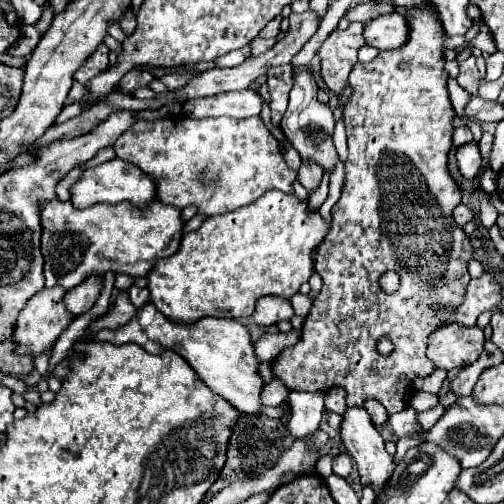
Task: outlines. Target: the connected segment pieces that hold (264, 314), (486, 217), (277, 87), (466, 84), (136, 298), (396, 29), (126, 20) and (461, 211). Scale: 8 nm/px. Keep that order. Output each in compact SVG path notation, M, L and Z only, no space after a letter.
M261 297L257 301L257 309L253 313L253 319L257 325L275 325L277 321L291 319L293 317L293 307L289 299L285 297Z
M481 197L481 223L489 229L495 221L497 221L497 209L493 207L493 203L491 203L491 199L489 197Z
M279 65L271 71L267 71L267 85L271 93L271 119L273 125L279 125L285 109L287 109L287 99L289 91L293 87L293 67L291 65Z
M469 57L465 61L459 63L459 75L457 75L457 81L463 89L467 89L473 97L477 95L477 85L479 85L479 71L477 71L477 65L475 65L475 59Z
M133 285L129 289L129 297L131 297L131 301L133 301L135 307L143 307L143 305L149 303L149 289L141 289L141 287Z
M399 13L381 15L365 23L363 35L367 43L377 49L399 49L399 45L407 43L409 25L407 25L407 19Z
M131 5L127 7L127 13L119 19L119 25L121 25L121 29L123 29L125 35L131 35L131 33L133 33L133 27L135 27L135 13L131 11Z
M461 203L461 205L453 211L453 219L455 219L455 223L457 223L457 225L461 225L461 227L463 227L463 225L467 225L467 223L473 219L473 213L471 213L471 209L469 209L467 205L463 205L463 203Z

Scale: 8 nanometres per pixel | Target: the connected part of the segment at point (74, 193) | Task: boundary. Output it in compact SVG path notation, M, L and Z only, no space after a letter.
M113 159L103 165L85 169L83 175L71 187L71 203L77 209L87 209L87 205L95 203L121 203L121 201L131 201L139 209L155 201L155 185L151 185L151 177L143 175L135 165L121 159Z

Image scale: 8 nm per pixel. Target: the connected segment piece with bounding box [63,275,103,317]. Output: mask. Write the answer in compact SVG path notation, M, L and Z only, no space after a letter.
M91 275L81 285L77 285L75 289L69 289L63 297L63 303L67 305L67 311L73 317L79 317L79 315L87 313L93 307L93 303L97 301L97 297L101 293L101 287L103 287L103 283L95 275Z

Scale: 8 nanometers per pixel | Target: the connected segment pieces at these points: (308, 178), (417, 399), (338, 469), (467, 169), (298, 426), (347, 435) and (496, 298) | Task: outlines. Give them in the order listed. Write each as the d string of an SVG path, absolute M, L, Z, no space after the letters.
M303 161L301 167L299 167L299 171L297 171L299 183L301 183L309 193L313 193L315 187L319 187L321 177L323 177L323 171L315 165L315 161Z
M417 391L413 397L411 397L411 407L415 411L427 411L435 405L435 395L431 393L423 393L423 391Z
M339 453L335 459L333 459L333 473L341 475L341 477L347 477L351 473L351 457L347 453Z
M469 141L457 149L457 163L465 179L475 179L481 167L481 155L479 155L477 141Z
M291 391L287 403L291 405L291 411L293 411L293 417L287 427L295 437L305 437L319 427L319 421L325 411L321 391L315 391L315 393Z
M349 407L347 409L347 413L343 417L343 425L341 425L341 439L343 439L347 453L355 461L355 467L357 467L359 477L361 477L361 485L373 487L375 495L379 497L379 493L387 487L387 481L391 479L391 475L395 471L395 463L393 463L393 457L385 451L383 437L375 429L375 425L371 423L371 419L363 407Z
M485 271L485 275L481 279L471 279L461 307L457 307L455 311L445 309L445 315L451 323L475 325L477 317L487 309L489 311L497 309L499 301L501 301L501 289L493 281L493 275L489 271Z

